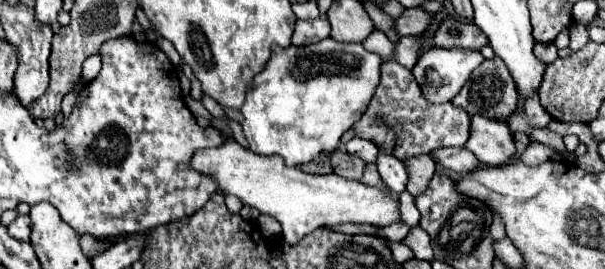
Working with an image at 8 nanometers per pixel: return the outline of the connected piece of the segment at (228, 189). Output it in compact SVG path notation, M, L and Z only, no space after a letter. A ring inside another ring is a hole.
M225 139L221 147L203 149L195 153L191 161L193 169L215 177L219 191L239 197L245 205L259 209L265 215L275 217L283 227L283 241L297 245L307 233L323 225L339 223L369 223L387 227L399 223L399 201L381 189L367 187L359 181L331 175L309 175L297 167L285 165L281 157L263 157L247 151L235 139Z

